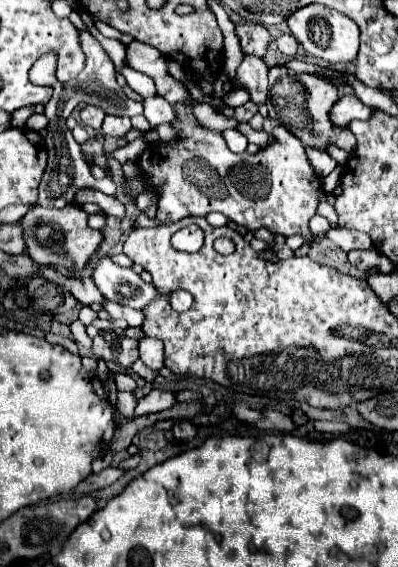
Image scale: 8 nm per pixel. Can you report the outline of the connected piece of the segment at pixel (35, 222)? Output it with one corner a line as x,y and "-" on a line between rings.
69,204
67,208
33,208
31,212
27,212
21,224
25,226
27,254
43,266
83,270
103,242
103,232
89,228
87,214
73,204

